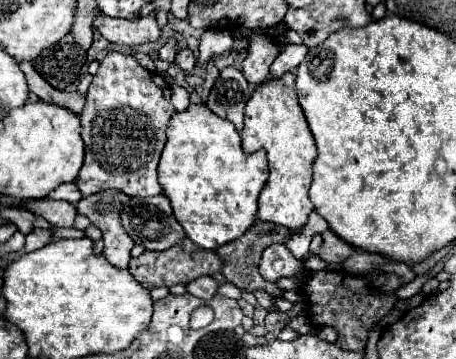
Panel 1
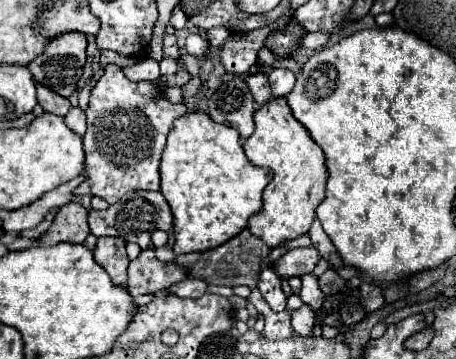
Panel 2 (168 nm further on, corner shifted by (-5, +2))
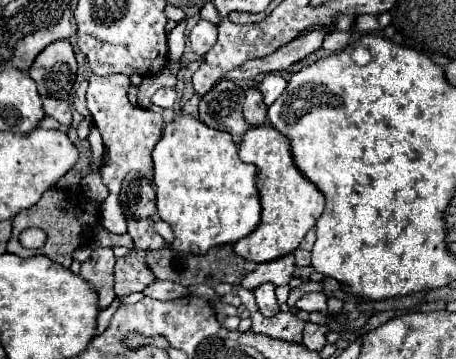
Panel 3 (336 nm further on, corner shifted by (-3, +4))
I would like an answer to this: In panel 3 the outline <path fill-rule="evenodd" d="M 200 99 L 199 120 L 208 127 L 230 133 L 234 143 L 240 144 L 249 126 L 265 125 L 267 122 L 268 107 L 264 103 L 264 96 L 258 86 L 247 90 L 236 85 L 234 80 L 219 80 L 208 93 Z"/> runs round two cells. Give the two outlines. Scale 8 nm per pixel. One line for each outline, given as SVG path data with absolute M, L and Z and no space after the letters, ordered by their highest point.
M219 80L201 98L199 120L230 133L234 143L240 144L249 128L243 112L245 90L234 80Z
M258 86L245 90L243 104L245 120L249 126L265 125L267 122L268 107L264 103L264 96Z

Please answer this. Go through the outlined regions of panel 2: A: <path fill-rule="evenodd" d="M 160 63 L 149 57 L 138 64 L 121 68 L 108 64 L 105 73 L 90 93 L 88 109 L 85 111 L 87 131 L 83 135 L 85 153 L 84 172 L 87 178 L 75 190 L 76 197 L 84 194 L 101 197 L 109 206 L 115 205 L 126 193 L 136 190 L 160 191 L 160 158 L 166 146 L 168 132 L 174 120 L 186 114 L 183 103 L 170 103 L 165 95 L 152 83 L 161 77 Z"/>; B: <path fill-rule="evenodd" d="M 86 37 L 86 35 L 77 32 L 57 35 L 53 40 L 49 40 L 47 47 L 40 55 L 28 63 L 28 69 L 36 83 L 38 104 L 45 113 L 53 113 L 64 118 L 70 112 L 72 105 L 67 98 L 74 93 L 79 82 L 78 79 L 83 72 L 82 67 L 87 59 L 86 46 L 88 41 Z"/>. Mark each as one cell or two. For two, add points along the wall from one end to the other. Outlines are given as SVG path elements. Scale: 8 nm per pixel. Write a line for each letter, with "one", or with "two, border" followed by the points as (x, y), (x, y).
A: two, border (122, 68), (122, 72), (129, 80), (137, 82), (145, 79), (151, 82)
B: two, border (36, 84), (43, 84), (62, 96), (67, 97)

